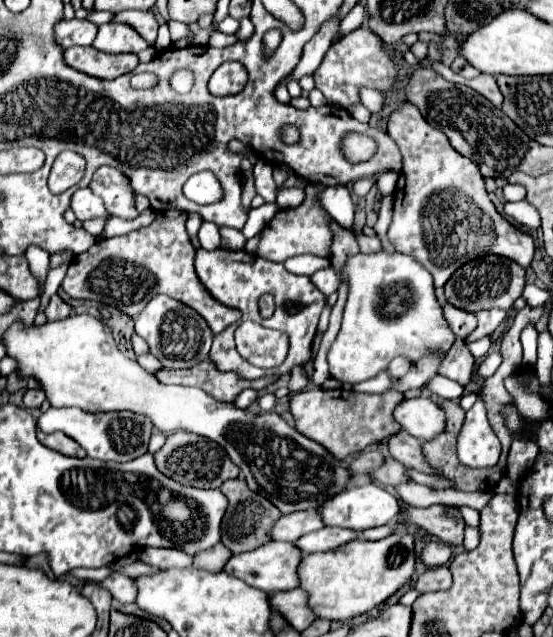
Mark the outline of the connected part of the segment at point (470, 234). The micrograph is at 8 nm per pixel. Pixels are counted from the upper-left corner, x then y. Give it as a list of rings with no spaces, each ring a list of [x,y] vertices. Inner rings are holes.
[[[404,102],[398,106],[390,118],[388,118],[388,134],[396,140],[402,158],[404,168],[396,184],[394,192],[394,218],[388,228],[388,240],[394,244],[394,248],[402,254],[412,256],[418,260],[434,278],[436,286],[444,286],[446,280],[452,276],[456,268],[466,264],[466,260],[474,260],[484,254],[498,254],[506,256],[514,262],[518,262],[522,268],[528,268],[534,258],[534,240],[528,232],[512,226],[492,204],[488,198],[488,192],[484,188],[484,178],[478,172],[478,166],[474,160],[460,156],[450,142],[446,140],[444,132],[438,132],[438,128],[432,128],[426,124],[422,114],[412,102]]]

